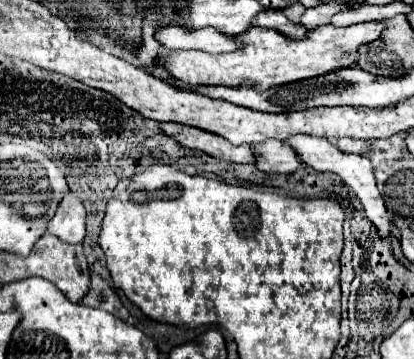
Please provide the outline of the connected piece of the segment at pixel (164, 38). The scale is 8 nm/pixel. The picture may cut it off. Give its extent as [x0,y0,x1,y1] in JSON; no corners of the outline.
[154,25,238,53]

